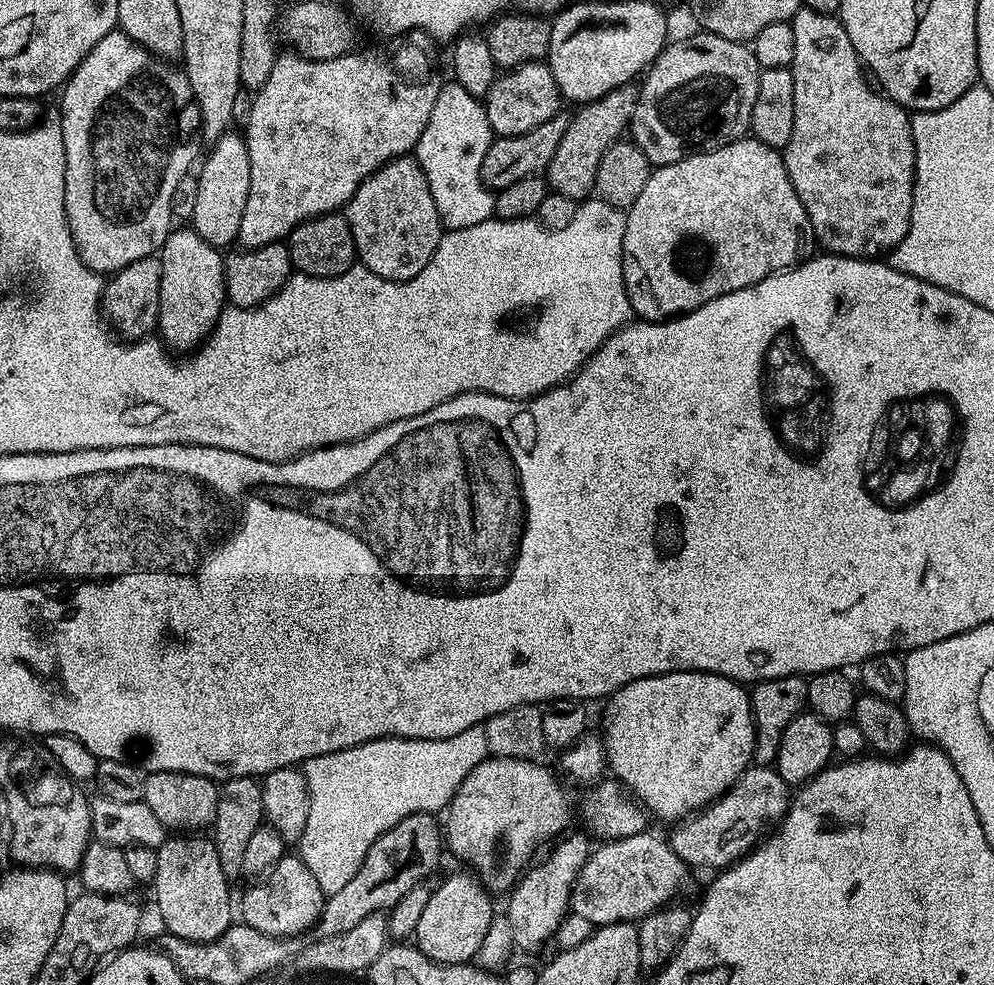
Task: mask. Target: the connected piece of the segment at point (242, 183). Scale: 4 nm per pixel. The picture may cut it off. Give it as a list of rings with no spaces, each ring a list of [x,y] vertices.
[[[236,130],[221,134],[209,148],[212,149],[204,165],[202,160],[198,168],[198,199],[190,227],[206,242],[210,242],[210,246],[224,250],[240,239],[242,210],[246,210],[246,198],[250,194],[250,154],[247,139],[241,133],[239,136]]]

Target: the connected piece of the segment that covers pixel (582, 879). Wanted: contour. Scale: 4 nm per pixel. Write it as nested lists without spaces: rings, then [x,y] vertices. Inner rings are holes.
[[[649,830],[630,838],[601,843],[601,848],[589,855],[572,883],[570,911],[582,914],[593,926],[638,922],[646,914],[663,908],[675,897],[672,896],[675,892],[682,891],[690,873],[689,865],[674,854],[665,837],[663,840],[654,832]]]

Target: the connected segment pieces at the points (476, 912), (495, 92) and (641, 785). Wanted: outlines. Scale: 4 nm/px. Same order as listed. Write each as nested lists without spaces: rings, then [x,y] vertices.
[[[463,871],[450,873],[440,885],[432,888],[432,897],[426,910],[422,910],[422,919],[414,933],[415,947],[438,964],[475,961],[480,954],[482,938],[486,938],[486,930],[490,930],[493,897],[471,871]]]
[[[533,62],[519,64],[516,68],[497,75],[483,105],[496,136],[517,136],[526,134],[526,130],[534,130],[534,126],[542,126],[542,122],[561,111],[562,97],[547,63]]]
[[[695,670],[663,672],[661,676],[638,678],[626,686],[622,686],[617,692],[607,697],[605,704],[608,705],[604,708],[604,732],[602,731],[602,739],[607,767],[610,769],[611,775],[619,780],[625,789],[639,803],[643,804],[645,809],[655,819],[657,816],[660,820],[679,822],[707,808],[752,764],[752,752],[756,749],[756,727],[752,721],[752,702],[743,683],[728,680],[725,676],[717,676],[714,672],[698,672]]]

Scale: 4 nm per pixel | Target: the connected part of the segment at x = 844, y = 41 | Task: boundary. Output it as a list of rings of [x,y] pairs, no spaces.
[[[802,6],[793,14],[790,23],[794,30],[791,66],[794,131],[790,134],[790,142],[782,149],[790,182],[810,218],[816,243],[825,253],[857,258],[887,254],[906,238],[910,226],[916,155],[909,113],[873,87],[860,56],[835,15],[827,16]]]

